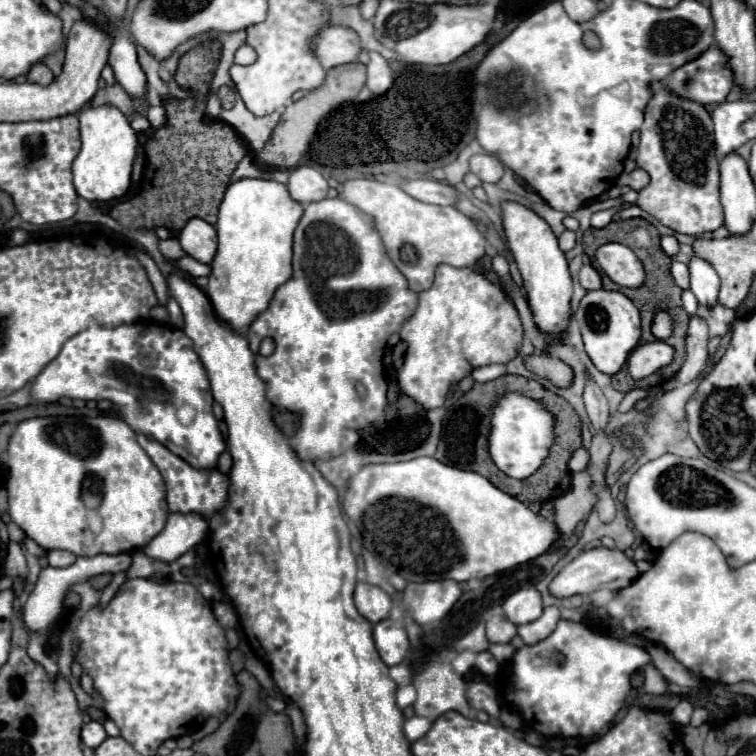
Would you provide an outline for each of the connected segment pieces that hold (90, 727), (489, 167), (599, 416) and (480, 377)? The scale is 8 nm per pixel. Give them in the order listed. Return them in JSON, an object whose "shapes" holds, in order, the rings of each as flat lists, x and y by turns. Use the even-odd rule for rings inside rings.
{"shapes":[[[90,721,90,723,86,723,86,725,82,727,82,741,84,741,84,745,90,747,90,749,96,749,106,737,108,737,108,735,106,735,102,723,98,723,98,721]],[[482,153,470,159,470,171,486,183,498,183,504,175,504,165,494,155]],[[592,381,586,383,584,403,586,403,586,411,588,411,588,417,590,417,592,425,594,425,594,429,604,431,606,423,608,423,608,401,602,395,600,387,596,383,592,383]],[[488,365,488,367,480,367,480,369,472,371,472,379,476,383,486,383,486,381,492,381,500,375,504,375,504,365]]]}

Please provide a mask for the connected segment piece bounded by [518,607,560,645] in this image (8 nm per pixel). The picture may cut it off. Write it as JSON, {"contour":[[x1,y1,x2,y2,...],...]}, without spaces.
{"contour":[[546,607,544,613,536,621,526,623,526,625,520,625,518,627,518,635,522,637,522,641,526,645,536,645,538,641,546,639,556,629,556,623,558,621,560,621,558,607]]}

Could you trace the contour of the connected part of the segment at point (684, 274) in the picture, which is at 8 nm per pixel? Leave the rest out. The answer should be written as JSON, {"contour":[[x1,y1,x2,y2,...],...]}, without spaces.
{"contour":[[672,261,672,277,674,277,674,281,676,281,678,287,688,289,688,285,690,285,690,277,688,277,688,267,686,267,684,263]]}

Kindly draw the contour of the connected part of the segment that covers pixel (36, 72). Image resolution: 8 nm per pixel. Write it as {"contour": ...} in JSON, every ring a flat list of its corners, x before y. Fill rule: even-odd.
{"contour":[[44,63,34,65,34,67,32,67,32,75,34,75,34,81,40,83,40,85,48,85,48,83,52,83,52,79,54,79,52,71,50,71]]}

